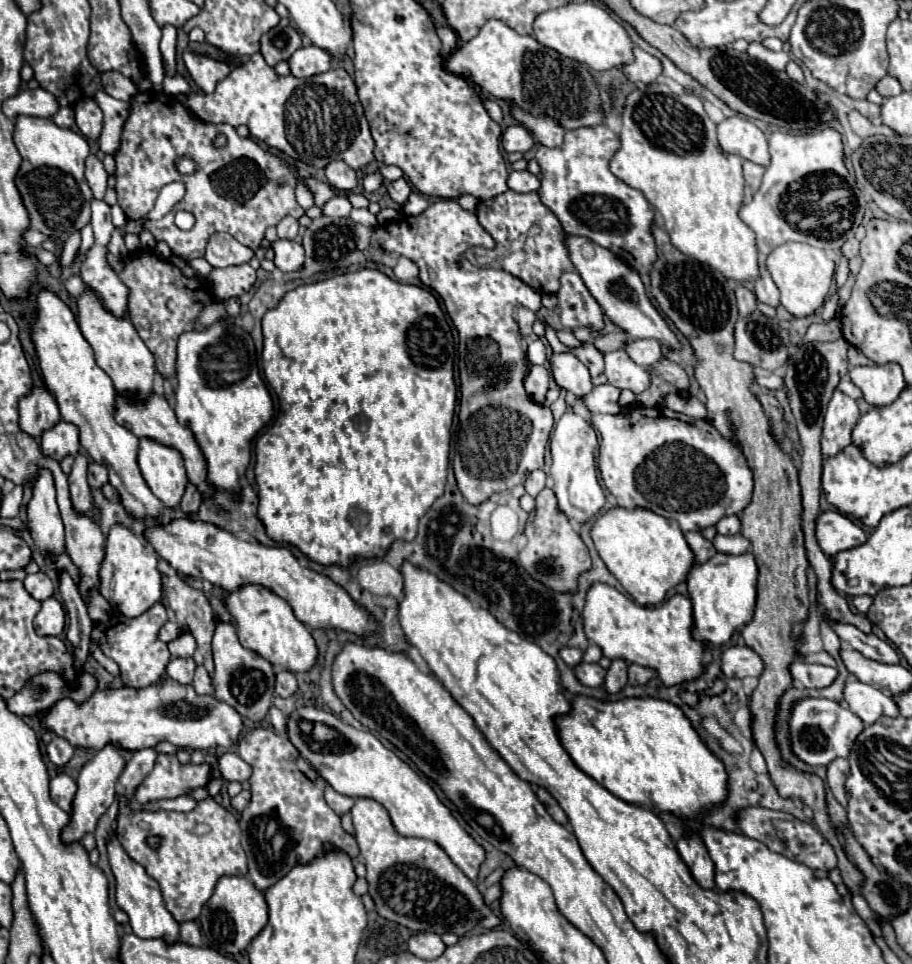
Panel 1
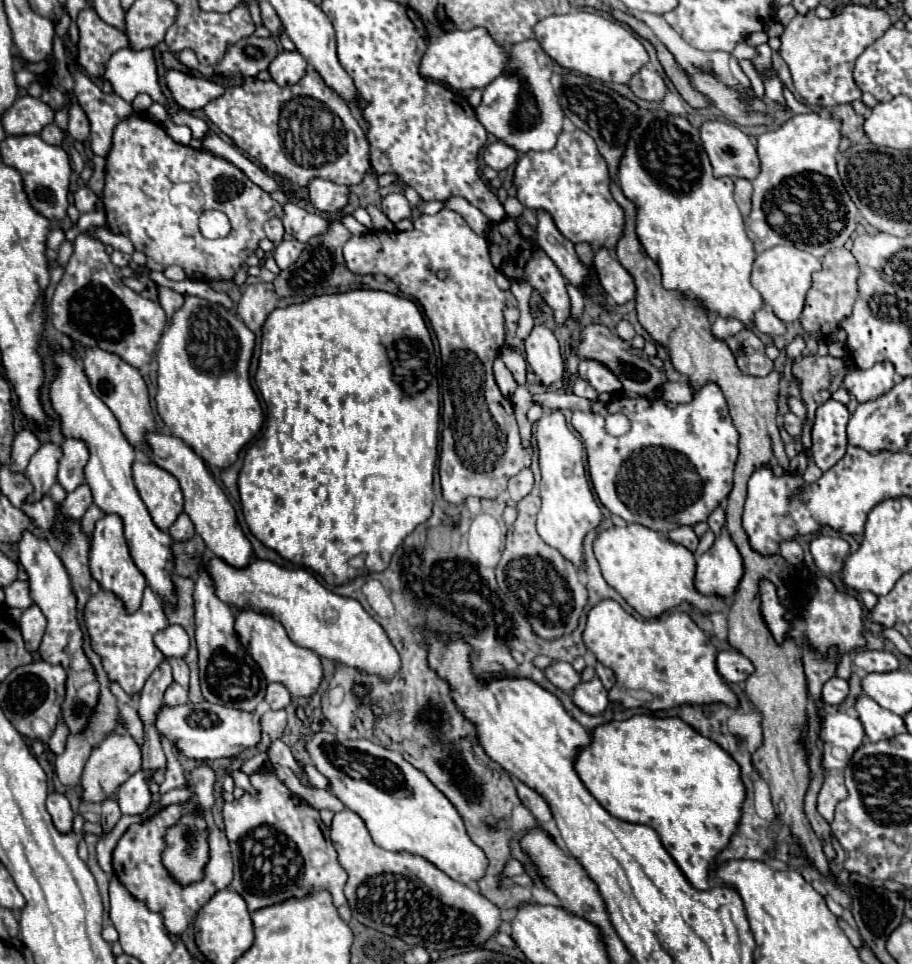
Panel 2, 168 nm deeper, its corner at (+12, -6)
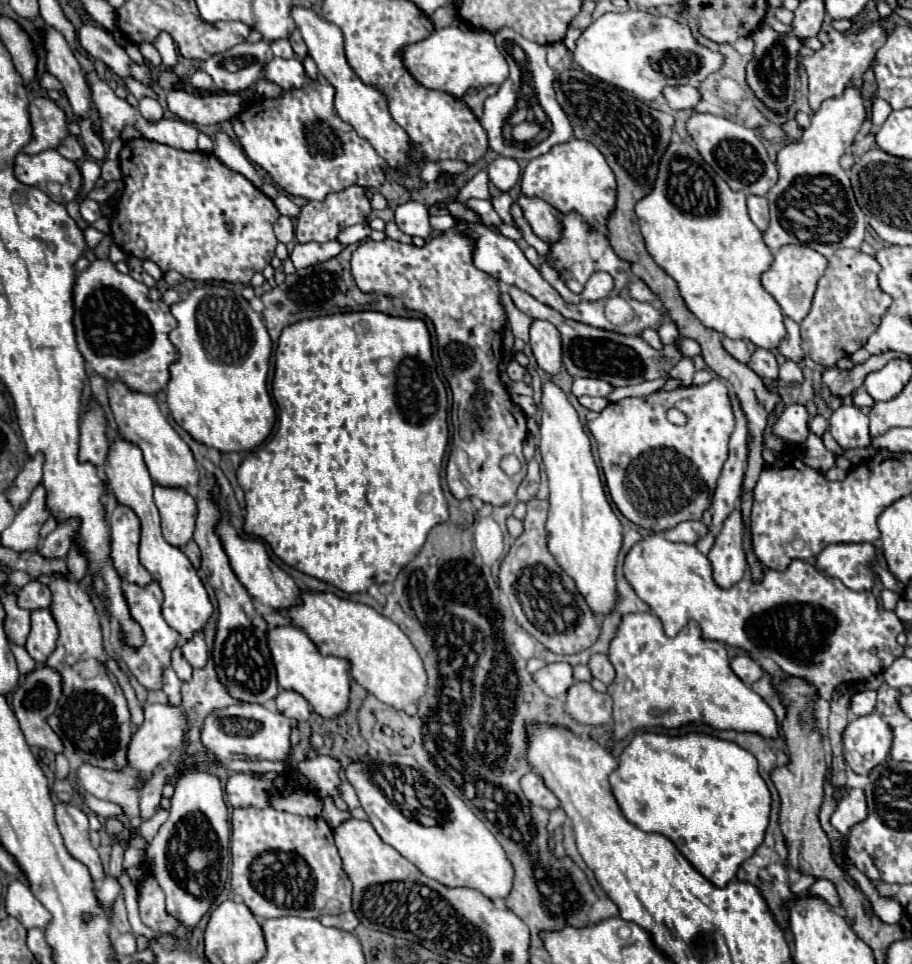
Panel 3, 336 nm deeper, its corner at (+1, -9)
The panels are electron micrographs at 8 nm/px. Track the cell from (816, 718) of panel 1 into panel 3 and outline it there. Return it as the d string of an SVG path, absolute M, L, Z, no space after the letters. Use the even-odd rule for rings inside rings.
M879 713L857 717L843 733L845 761L855 773L869 775L873 767L891 759L891 743L893 729L887 719Z

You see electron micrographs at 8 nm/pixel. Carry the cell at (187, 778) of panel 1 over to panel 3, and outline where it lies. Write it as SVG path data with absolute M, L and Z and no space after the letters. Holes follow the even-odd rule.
M81 765L77 769L77 779L91 795L121 805L121 809L131 819L139 817L137 807L139 807L141 791L137 791L137 787L133 787L133 783L137 783L137 777L133 777L131 773L127 773L127 771L105 771L99 767Z

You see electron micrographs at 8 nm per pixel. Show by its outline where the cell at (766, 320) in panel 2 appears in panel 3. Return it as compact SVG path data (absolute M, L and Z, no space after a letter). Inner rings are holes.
M785 317L785 327L787 327L787 337L781 341L781 347L779 347L779 353L789 359L789 361L795 361L795 363L801 363L803 361L803 349L801 349L801 337L799 337L799 325Z

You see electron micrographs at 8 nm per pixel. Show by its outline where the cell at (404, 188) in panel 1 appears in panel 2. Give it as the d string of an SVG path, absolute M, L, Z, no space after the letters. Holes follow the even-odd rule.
M394 192L394 194L388 194L384 196L382 200L382 212L392 220L392 222L398 222L402 218L410 218L410 202L404 198L404 194L400 192Z

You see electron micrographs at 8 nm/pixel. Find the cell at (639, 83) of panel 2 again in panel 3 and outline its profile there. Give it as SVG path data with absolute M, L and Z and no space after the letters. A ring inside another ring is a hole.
M693 85L665 87L663 95L671 109L695 109L695 105L701 101L701 93Z

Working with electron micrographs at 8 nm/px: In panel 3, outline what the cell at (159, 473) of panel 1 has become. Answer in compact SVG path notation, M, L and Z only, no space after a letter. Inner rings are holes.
M155 485L153 499L161 515L163 537L169 545L183 549L195 531L197 503L185 489L167 489Z

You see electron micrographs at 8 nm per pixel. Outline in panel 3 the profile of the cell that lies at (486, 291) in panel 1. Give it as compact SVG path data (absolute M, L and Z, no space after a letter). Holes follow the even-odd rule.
M457 227L441 233L441 237L429 239L423 247L405 245L393 239L385 239L381 243L367 239L353 251L351 273L355 277L357 287L363 293L383 293L389 297L399 297L407 309L423 313L431 319L437 335L437 353L443 367L443 375L451 387L453 401L457 401L459 417L463 417L459 419L459 447L465 451L471 469L469 475L465 475L462 469L467 469L467 459L461 458L457 461L459 463L453 463L455 459L449 456L446 478L448 487L457 499L467 499L475 495L481 501L499 507L513 501L515 491L527 473L527 461L521 453L523 441L527 437L527 419L523 411L517 409L517 405L511 401L511 395L507 387L501 383L497 371L497 365L503 359L503 323L505 323L505 309L501 307L499 301L497 279L479 271L473 265L471 255L473 255L473 237L457 235ZM505 455L515 455L521 461L523 467L517 475L505 475L505 471L499 467Z

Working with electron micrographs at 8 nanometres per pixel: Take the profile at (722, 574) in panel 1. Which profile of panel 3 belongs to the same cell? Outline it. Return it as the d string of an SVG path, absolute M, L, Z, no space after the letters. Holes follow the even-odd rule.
M739 509L731 511L731 515L723 521L721 531L715 535L715 543L709 551L709 561L713 565L713 579L719 587L729 589L739 583L745 575L745 549L743 549L743 533L745 523Z

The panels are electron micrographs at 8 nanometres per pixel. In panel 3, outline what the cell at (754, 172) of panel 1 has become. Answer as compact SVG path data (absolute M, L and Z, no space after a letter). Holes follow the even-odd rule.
M747 195L747 207L751 221L759 227L759 231L765 231L769 227L769 205L765 197Z

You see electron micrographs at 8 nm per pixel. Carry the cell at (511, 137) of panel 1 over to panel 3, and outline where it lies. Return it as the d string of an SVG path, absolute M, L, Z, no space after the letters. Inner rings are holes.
M499 155L495 161L489 163L487 175L489 175L489 183L495 189L509 191L519 181L519 165L515 159L505 159Z

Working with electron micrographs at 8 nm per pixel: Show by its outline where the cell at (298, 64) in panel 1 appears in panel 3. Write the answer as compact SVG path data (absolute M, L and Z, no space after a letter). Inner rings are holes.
M273 57L267 61L263 69L263 77L271 83L277 83L285 91L289 89L299 89L305 83L305 69L301 59L283 59L283 57Z

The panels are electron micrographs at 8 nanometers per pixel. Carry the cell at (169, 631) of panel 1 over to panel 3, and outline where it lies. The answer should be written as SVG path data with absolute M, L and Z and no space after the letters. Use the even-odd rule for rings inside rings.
M201 633L195 635L191 641L183 643L183 655L195 669L201 669L207 665L209 655L207 655L207 645L205 645L205 639Z

